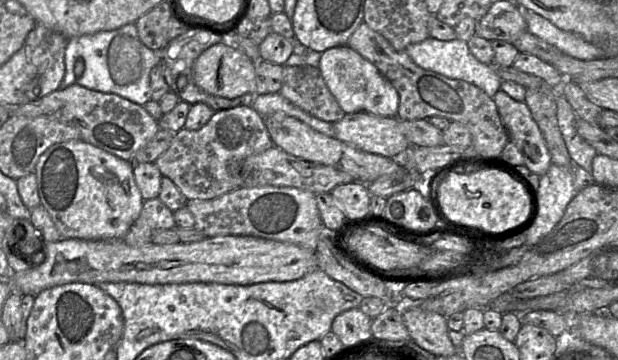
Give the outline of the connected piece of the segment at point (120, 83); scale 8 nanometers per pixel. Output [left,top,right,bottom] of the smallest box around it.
[58,23,159,106]

